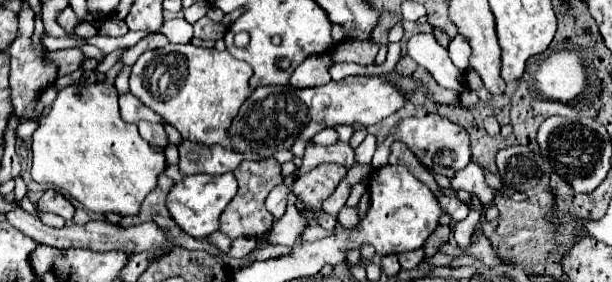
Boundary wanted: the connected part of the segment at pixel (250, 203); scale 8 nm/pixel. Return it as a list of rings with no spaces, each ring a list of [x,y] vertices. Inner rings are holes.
[[[274,157],[262,159],[262,161],[246,159],[238,165],[234,175],[238,179],[240,189],[238,189],[236,197],[232,199],[232,205],[228,205],[228,209],[224,209],[224,213],[220,217],[220,231],[232,239],[236,239],[236,237],[258,237],[260,233],[266,233],[274,223],[274,217],[264,207],[264,201],[266,201],[268,193],[282,181],[280,163]]]

